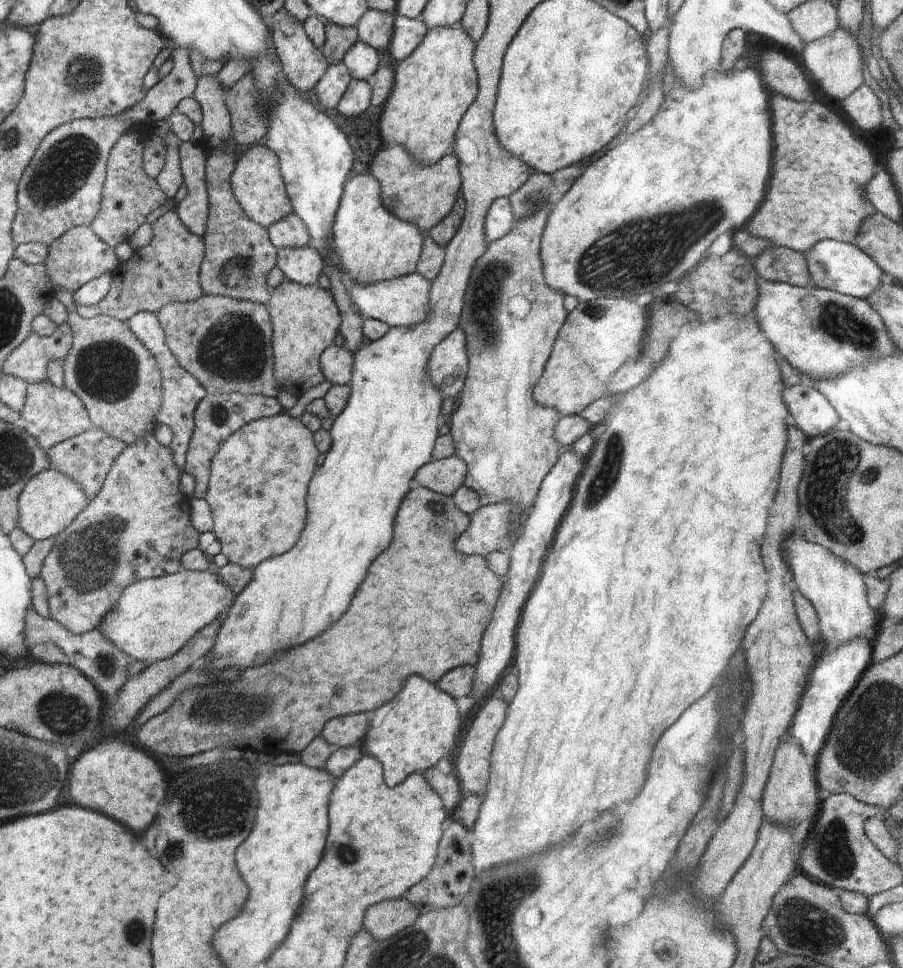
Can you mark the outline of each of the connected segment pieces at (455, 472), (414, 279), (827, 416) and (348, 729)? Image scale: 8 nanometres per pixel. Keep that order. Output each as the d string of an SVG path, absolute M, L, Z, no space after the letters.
M452 455L443 459L430 461L421 467L417 474L416 486L433 489L447 497L460 490L468 474L468 465L461 457Z
M410 273L395 279L366 285L354 285L346 281L348 294L358 307L363 318L378 319L391 327L413 327L426 320L429 311L429 290L431 282L416 273Z
M800 383L786 388L782 394L790 416L806 436L820 436L836 426L838 414L818 389Z
M356 713L333 718L324 724L321 737L331 745L346 748L356 745L366 734L368 728L367 713Z

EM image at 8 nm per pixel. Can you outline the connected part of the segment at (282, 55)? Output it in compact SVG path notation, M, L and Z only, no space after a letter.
M284 7L272 18L265 19L265 24L268 28L272 28L271 45L290 84L294 84L294 88L298 88L298 92L307 92L314 89L329 66L323 49L317 48L313 44L311 38L305 32L304 25L300 21L294 20Z

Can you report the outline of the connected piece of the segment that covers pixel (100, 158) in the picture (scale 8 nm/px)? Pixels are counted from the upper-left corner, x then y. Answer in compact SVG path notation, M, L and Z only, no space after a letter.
M182 47L171 48L172 70L161 80L152 81L152 84L148 87L147 95L136 106L130 107L129 110L122 112L120 115L73 120L50 131L40 141L17 186L17 211L11 226L12 240L14 240L16 247L28 242L40 242L40 244L49 245L60 239L71 228L82 225L89 227L92 224L92 220L100 212L107 160L116 141L131 127L142 127L160 119L167 121L172 111L176 110L177 104L182 99L191 97L193 92L196 91L198 78L190 64L189 53L188 50Z

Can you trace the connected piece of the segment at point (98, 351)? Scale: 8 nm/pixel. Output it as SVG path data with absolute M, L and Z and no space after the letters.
M74 291L58 292L55 297L62 301L69 312L68 324L73 329L73 348L64 359L64 385L74 392L88 409L89 416L95 428L102 428L110 434L125 441L127 446L136 443L148 432L156 430L157 412L161 408L162 387L161 369L157 359L138 340L126 322L122 322L108 315L96 315L92 318L82 317L78 312L78 305L73 301Z

